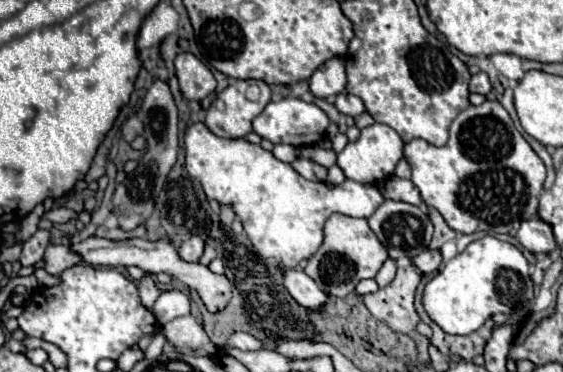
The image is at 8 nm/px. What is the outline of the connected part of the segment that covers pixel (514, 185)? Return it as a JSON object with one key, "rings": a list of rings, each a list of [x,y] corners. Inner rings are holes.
{"rings":[[[485,101],[479,107],[467,107],[455,117],[449,133],[449,141],[443,147],[435,147],[423,139],[405,143],[405,159],[413,169],[411,181],[419,189],[421,199],[429,207],[437,209],[445,217],[445,223],[457,233],[471,235],[475,231],[487,231],[515,235],[521,221],[537,215],[537,199],[545,181],[543,161],[517,131],[513,119],[499,101]]]}

